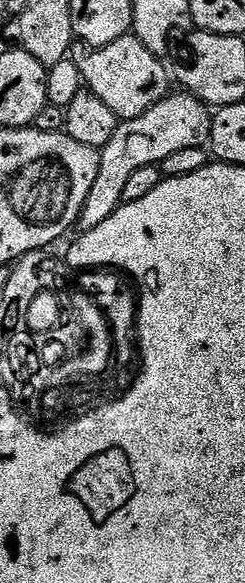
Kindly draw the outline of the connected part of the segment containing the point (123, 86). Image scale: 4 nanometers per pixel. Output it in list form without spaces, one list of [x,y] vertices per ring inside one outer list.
[[[134,34],[125,35],[109,46],[88,51],[86,54],[88,56],[81,60],[86,91],[101,98],[101,102],[105,102],[105,106],[109,106],[109,110],[113,110],[113,114],[118,116],[120,121],[132,120],[145,114],[145,110],[149,110],[156,102],[163,99],[164,89],[155,88],[159,84],[159,75],[163,72],[162,66],[159,65],[160,57],[149,51]]]

